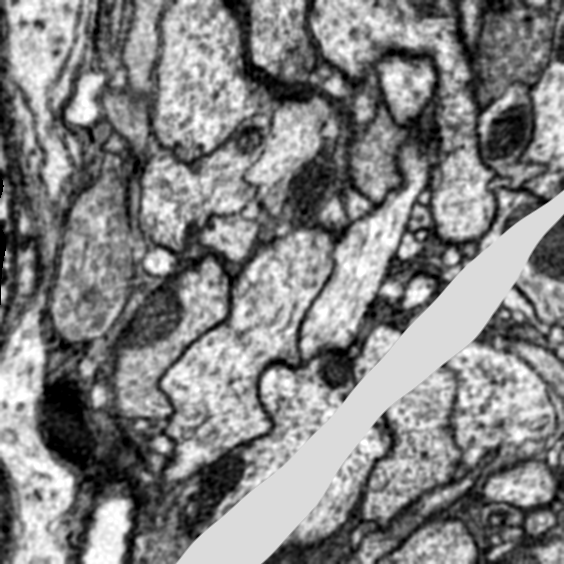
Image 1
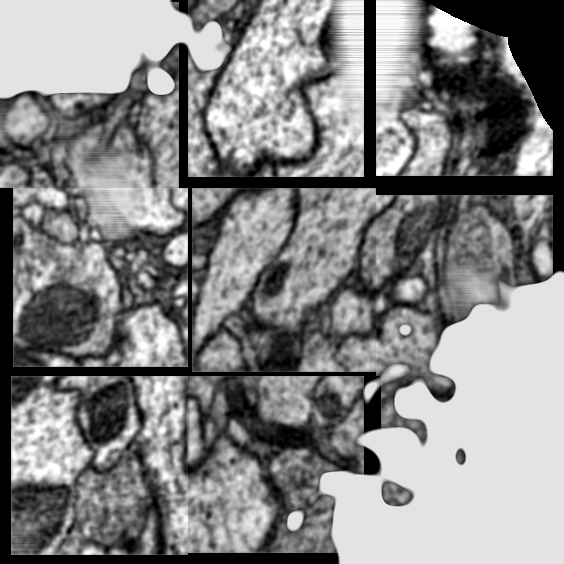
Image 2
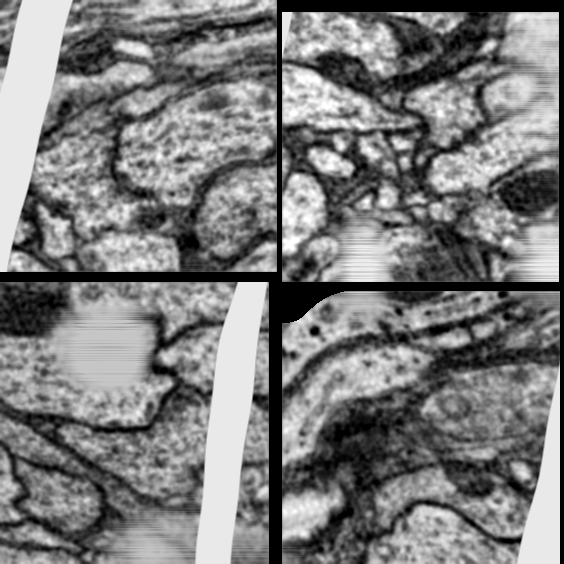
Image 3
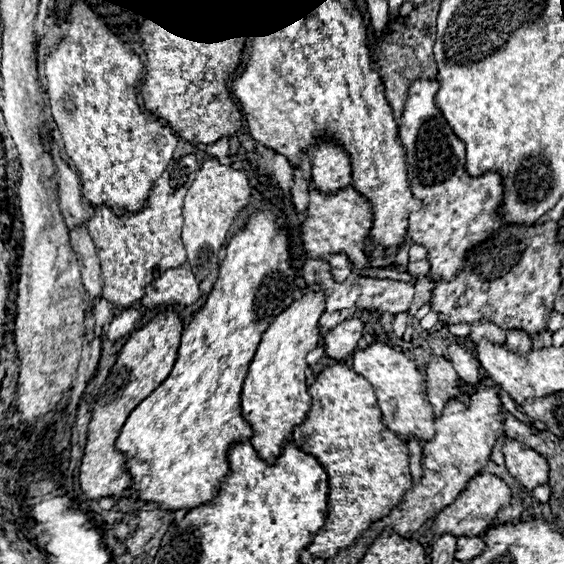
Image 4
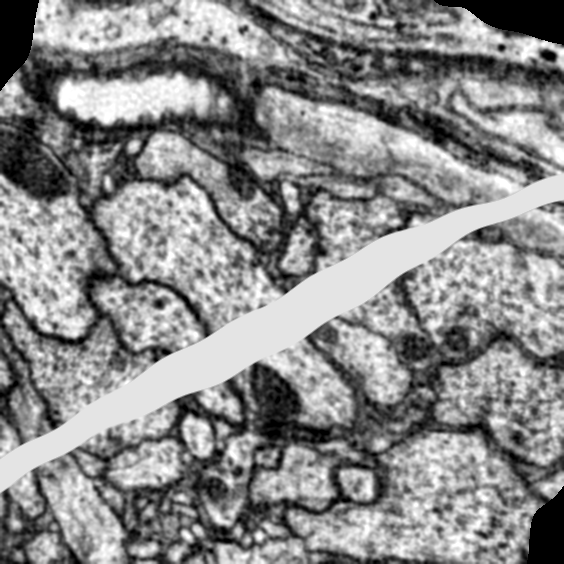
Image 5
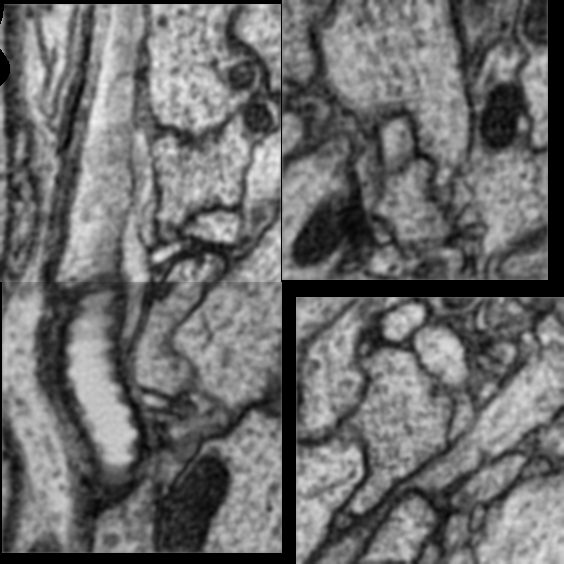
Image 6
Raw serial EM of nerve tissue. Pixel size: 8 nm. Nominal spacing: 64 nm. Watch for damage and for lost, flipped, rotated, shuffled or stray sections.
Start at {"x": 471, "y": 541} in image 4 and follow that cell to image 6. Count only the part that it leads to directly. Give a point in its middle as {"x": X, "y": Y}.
{"x": 477, "y": 517}

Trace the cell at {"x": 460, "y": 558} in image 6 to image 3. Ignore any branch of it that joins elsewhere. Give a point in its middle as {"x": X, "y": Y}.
{"x": 30, "y": 532}

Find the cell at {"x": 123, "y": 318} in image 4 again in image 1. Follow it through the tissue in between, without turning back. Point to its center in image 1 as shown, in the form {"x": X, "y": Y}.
{"x": 157, "y": 263}

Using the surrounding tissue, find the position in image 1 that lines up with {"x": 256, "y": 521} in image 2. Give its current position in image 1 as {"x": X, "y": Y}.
{"x": 329, "y": 7}

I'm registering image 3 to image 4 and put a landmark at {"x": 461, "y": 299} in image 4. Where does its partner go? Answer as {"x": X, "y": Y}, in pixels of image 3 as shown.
{"x": 402, "y": 260}

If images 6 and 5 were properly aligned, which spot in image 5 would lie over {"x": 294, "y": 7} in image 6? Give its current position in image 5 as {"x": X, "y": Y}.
{"x": 505, "y": 419}

